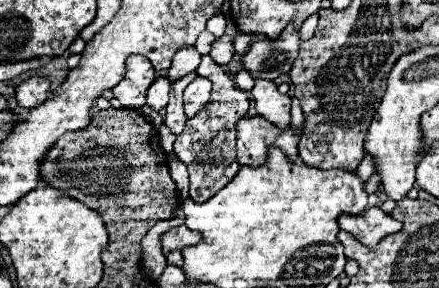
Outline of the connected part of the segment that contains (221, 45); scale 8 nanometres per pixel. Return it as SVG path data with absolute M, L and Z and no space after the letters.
M227 19L227 29L225 29L225 35L223 37L217 37L213 43L211 43L211 57L219 63L219 65L227 65L231 59L233 59L233 39L235 35L239 33L237 25Z

